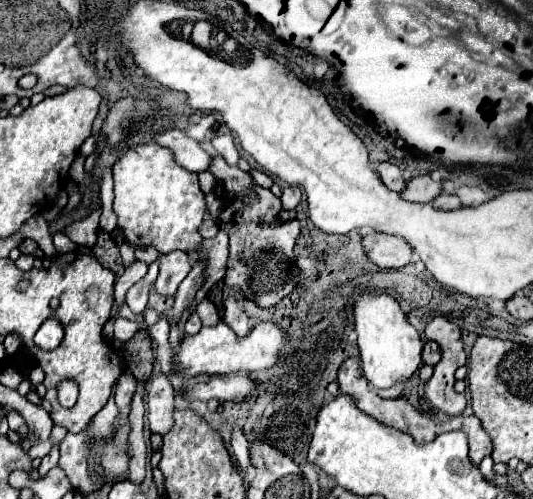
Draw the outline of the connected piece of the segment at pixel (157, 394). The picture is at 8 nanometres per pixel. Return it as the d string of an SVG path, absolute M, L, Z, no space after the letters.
M159 374L151 380L149 396L147 396L147 420L151 432L165 434L173 426L173 408L175 408L175 394L169 382L169 376Z

